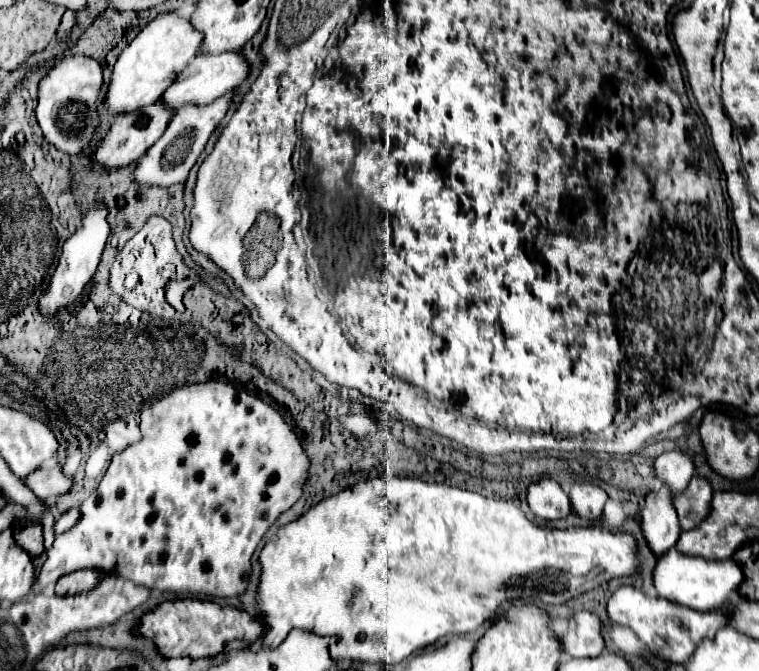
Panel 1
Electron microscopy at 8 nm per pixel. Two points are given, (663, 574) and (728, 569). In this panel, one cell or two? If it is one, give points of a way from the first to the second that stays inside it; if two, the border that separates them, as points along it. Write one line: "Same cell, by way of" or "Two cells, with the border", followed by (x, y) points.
Same cell, by way of (695, 572)

